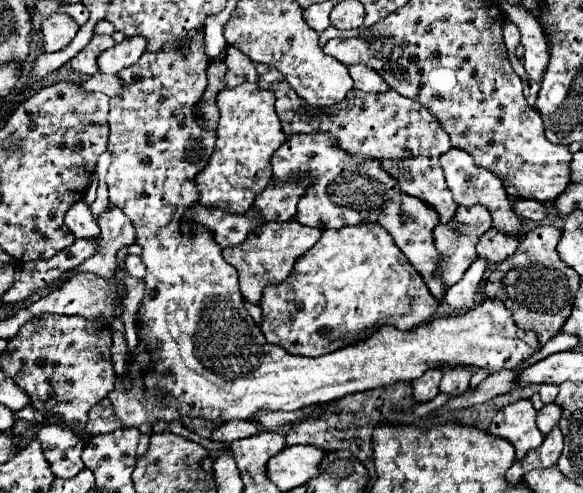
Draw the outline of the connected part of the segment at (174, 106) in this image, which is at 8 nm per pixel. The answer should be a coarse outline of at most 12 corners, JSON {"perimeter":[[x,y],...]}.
{"perimeter":[[204,29],[118,71],[110,203],[146,265],[126,427],[516,369],[506,303],[322,357],[266,341],[192,225]]}

